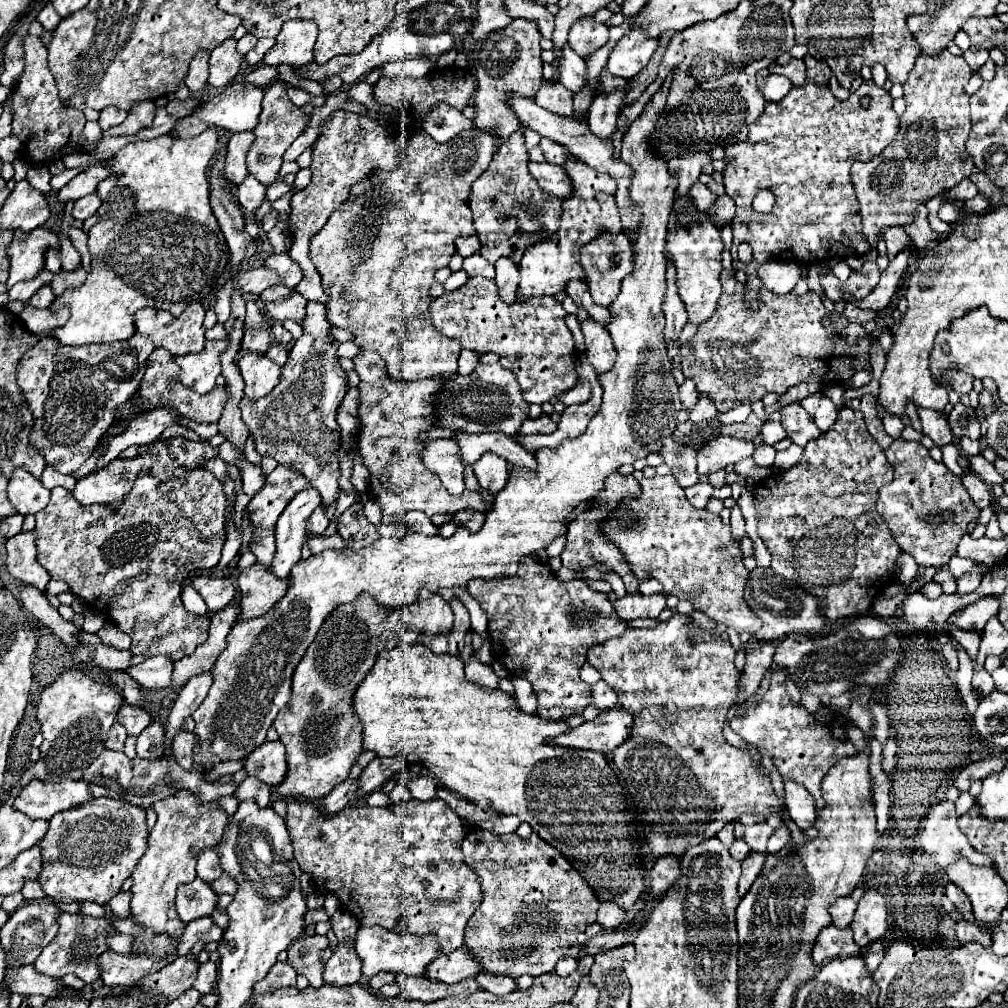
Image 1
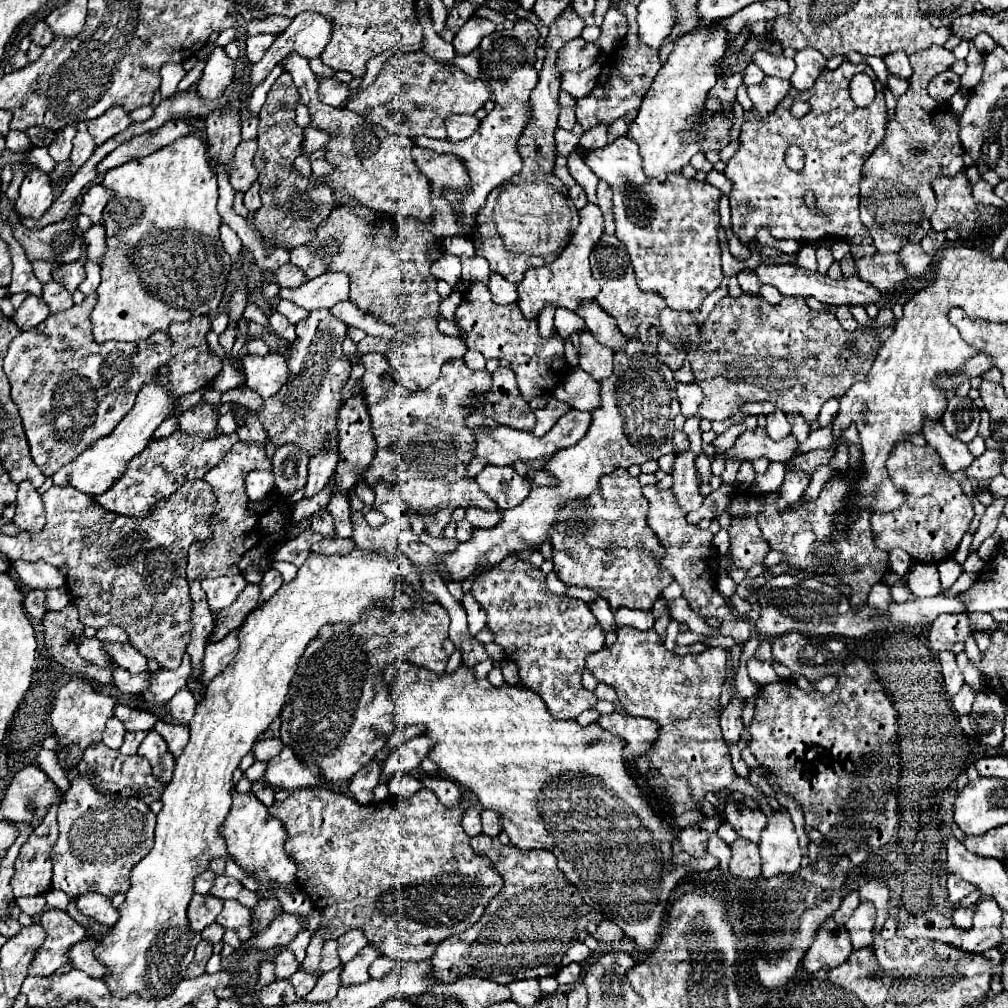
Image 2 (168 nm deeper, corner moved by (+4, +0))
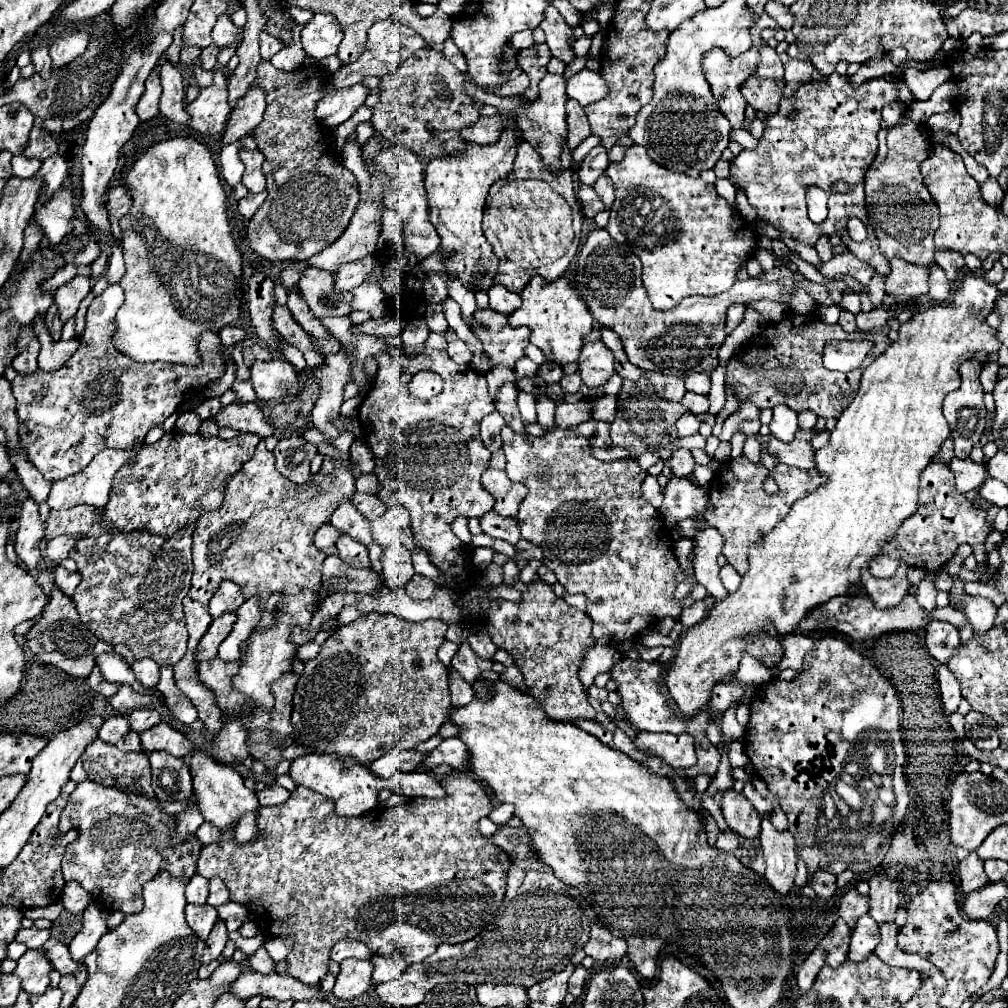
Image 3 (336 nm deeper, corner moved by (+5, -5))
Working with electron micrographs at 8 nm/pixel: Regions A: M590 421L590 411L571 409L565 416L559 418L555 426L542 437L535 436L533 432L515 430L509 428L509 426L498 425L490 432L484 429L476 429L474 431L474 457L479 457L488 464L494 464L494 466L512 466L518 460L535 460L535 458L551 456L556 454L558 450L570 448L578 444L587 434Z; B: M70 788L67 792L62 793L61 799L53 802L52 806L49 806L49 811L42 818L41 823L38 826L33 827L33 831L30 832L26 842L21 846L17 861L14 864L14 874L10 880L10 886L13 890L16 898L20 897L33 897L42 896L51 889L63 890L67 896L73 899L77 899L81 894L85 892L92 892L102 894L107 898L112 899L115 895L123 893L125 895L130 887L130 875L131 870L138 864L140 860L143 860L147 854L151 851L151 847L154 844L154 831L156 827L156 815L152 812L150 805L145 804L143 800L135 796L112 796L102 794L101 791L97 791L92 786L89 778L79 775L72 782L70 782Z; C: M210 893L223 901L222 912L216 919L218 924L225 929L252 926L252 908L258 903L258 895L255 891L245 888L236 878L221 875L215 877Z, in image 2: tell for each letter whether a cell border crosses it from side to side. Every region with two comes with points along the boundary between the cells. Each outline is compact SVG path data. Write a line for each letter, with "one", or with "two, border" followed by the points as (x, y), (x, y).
A: one
B: two, border (60, 799), (56, 814), (58, 835), (49, 854), (52, 864), (49, 885), (52, 888)
C: two, border (223, 901), (227, 898), (236, 899), (251, 909)

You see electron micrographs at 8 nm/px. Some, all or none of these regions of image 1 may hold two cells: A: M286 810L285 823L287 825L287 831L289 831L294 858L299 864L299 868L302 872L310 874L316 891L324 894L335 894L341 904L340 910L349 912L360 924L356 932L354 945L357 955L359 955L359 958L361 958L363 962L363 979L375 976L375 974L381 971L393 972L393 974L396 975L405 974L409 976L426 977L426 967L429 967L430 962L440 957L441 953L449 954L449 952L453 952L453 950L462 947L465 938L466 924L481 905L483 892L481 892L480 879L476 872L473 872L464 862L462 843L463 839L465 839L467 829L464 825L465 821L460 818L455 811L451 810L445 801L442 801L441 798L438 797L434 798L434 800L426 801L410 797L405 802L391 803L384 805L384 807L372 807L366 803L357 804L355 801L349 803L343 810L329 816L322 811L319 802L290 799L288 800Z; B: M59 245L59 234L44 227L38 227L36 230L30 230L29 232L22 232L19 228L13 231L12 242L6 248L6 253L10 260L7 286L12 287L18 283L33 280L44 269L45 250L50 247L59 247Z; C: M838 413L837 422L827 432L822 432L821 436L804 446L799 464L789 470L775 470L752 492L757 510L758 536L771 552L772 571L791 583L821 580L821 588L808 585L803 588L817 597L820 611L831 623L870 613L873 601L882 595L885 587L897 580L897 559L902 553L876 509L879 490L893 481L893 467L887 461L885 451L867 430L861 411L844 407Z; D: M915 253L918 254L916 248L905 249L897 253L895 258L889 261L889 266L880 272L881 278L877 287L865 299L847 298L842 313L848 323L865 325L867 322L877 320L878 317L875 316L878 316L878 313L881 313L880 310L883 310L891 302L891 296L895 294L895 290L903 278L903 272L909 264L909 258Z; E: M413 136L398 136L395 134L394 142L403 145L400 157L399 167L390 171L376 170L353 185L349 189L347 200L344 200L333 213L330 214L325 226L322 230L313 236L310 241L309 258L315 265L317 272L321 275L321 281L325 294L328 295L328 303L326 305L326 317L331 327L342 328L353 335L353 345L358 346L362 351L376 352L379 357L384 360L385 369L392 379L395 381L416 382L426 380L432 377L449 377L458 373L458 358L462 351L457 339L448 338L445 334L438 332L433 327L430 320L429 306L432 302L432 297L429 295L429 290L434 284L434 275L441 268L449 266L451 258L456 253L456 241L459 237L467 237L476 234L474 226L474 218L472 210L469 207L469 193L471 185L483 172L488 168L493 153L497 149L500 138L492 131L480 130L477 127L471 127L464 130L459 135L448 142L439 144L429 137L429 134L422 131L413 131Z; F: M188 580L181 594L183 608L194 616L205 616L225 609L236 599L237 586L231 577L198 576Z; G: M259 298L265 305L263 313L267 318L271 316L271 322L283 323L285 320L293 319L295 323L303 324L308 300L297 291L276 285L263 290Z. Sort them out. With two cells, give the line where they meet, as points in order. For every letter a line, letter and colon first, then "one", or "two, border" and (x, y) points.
A: two, border (360, 926), (375, 924), (398, 932), (432, 933), (437, 938), (438, 948), (442, 952)
B: one
C: one
D: two, border (847, 302), (854, 302), (863, 308), (872, 309), (877, 313)
E: one
F: two, border (191, 582), (191, 587), (203, 600), (208, 612)
G: two, border (292, 290), (286, 297), (277, 300), (267, 300), (264, 303)

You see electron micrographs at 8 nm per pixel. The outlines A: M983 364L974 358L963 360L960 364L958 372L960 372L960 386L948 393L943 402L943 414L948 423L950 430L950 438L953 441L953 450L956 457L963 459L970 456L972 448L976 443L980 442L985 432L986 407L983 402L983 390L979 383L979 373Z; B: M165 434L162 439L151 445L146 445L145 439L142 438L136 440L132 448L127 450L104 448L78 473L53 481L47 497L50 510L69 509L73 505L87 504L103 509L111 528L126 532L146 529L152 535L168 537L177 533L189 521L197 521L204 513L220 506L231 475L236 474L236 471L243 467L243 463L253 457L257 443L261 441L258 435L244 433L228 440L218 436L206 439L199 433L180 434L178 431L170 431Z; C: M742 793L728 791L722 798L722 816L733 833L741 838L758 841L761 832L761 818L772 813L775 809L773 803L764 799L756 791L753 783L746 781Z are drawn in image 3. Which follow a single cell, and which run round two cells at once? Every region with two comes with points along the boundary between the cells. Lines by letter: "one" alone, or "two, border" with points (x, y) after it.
A: one
B: two, border (145, 444), (138, 451), (136, 460), (115, 474), (103, 508)
C: two, border (741, 793), (751, 804), (761, 816)

